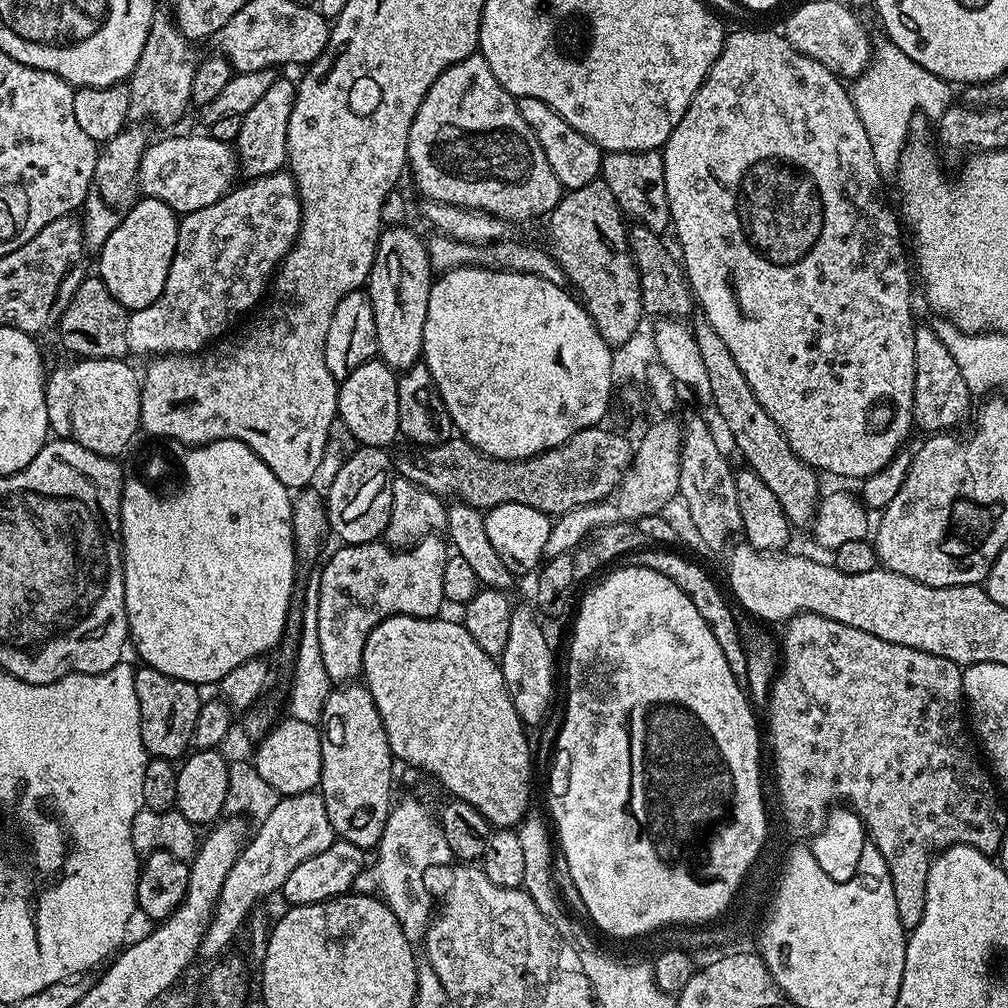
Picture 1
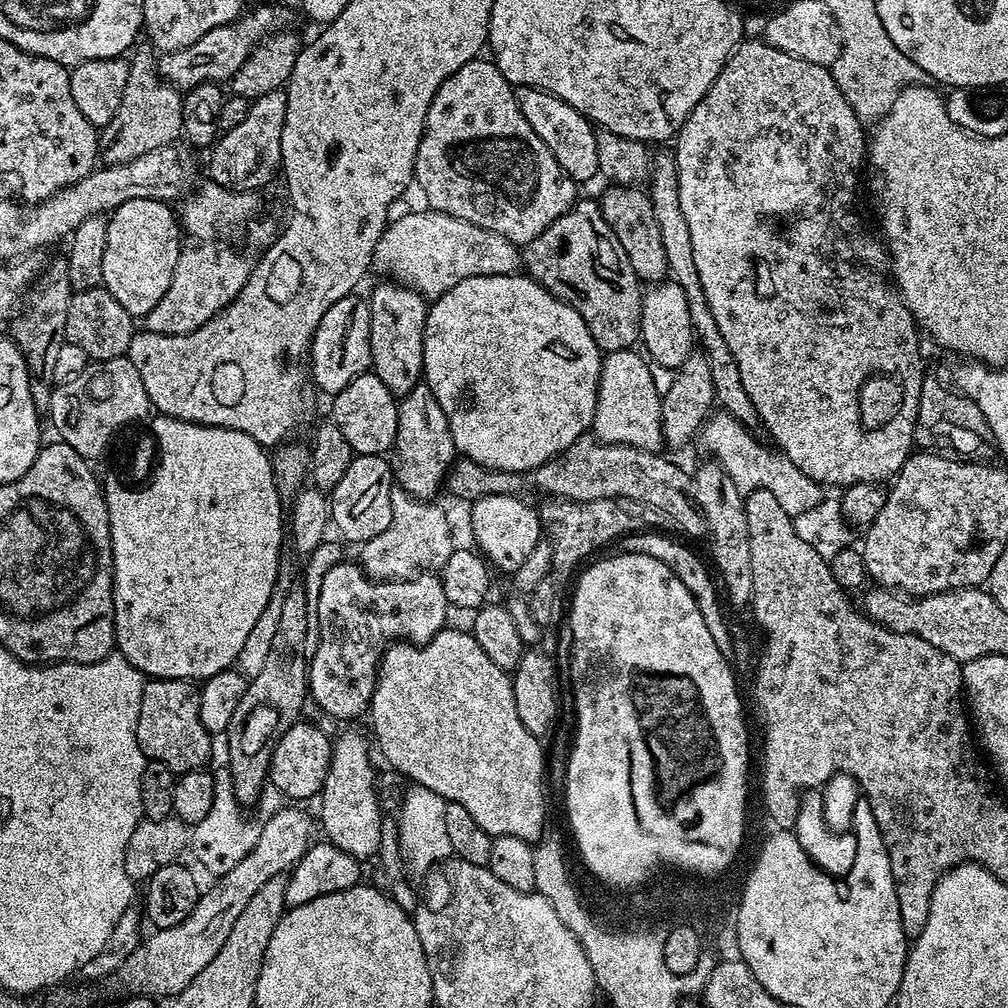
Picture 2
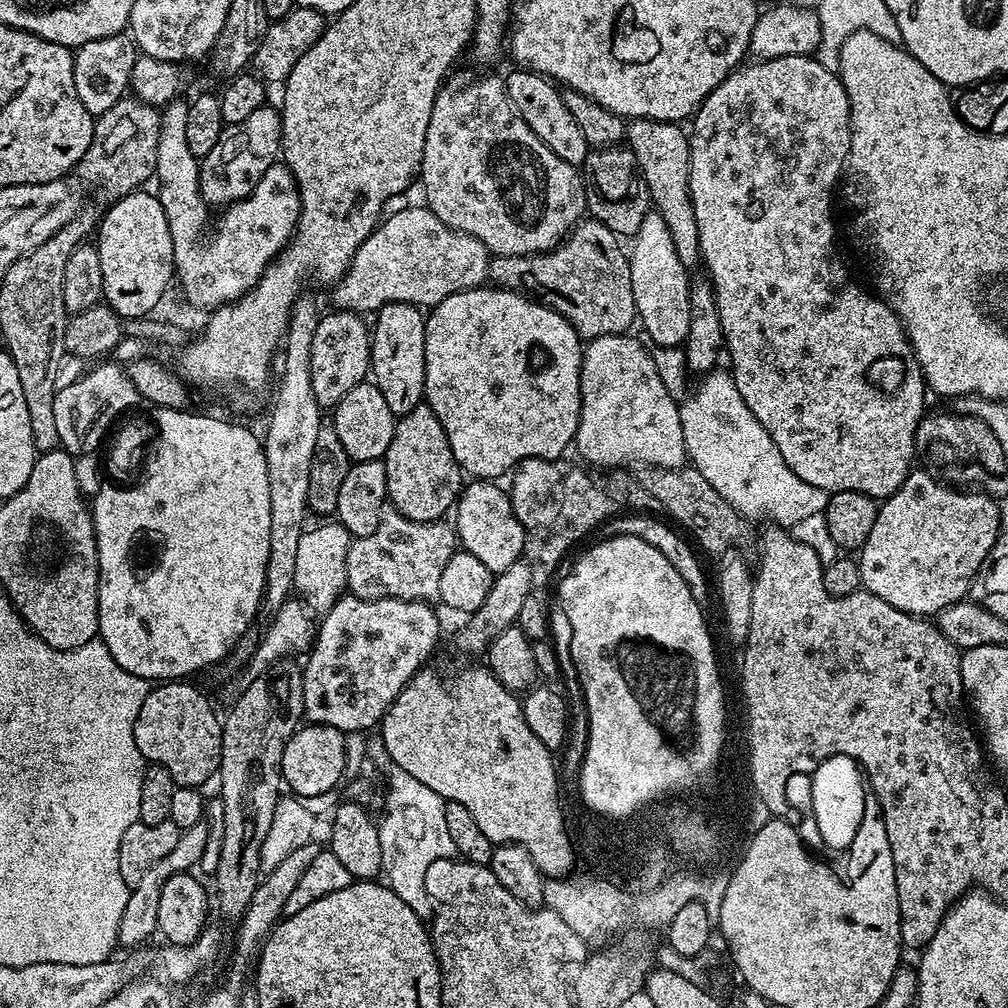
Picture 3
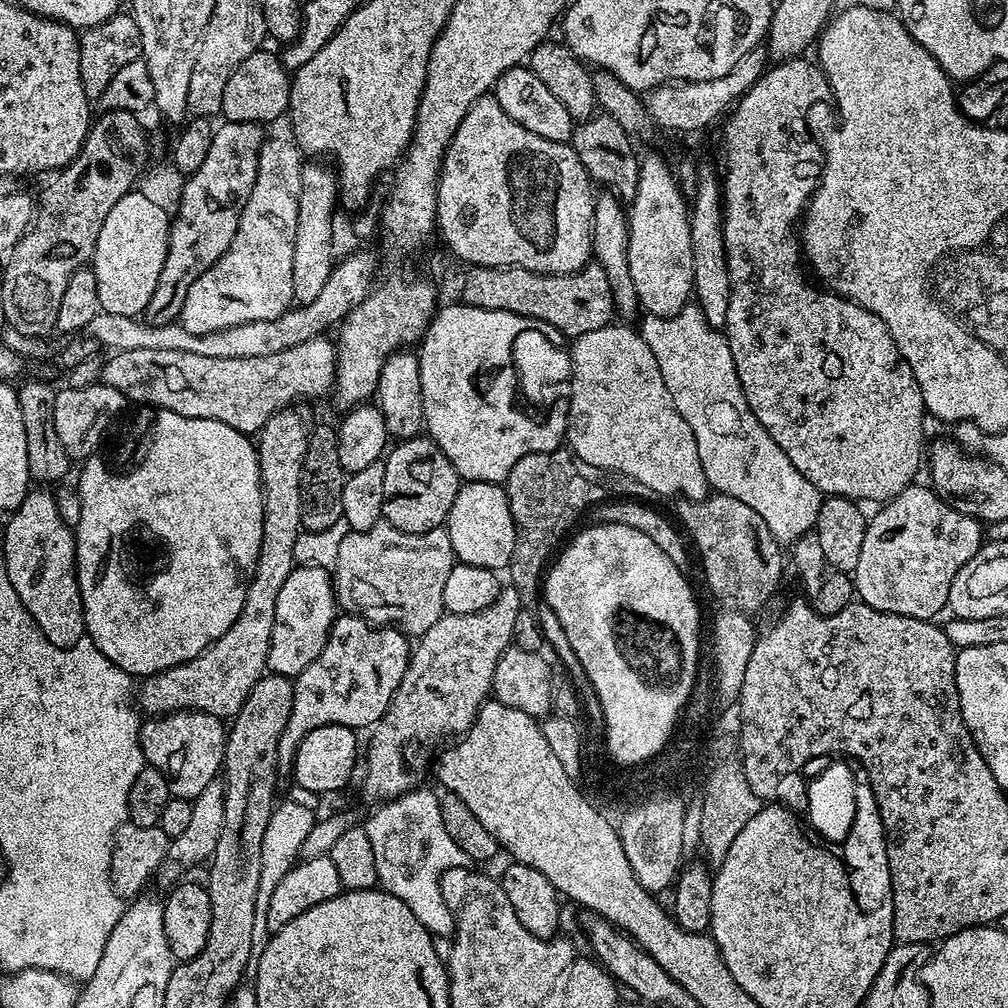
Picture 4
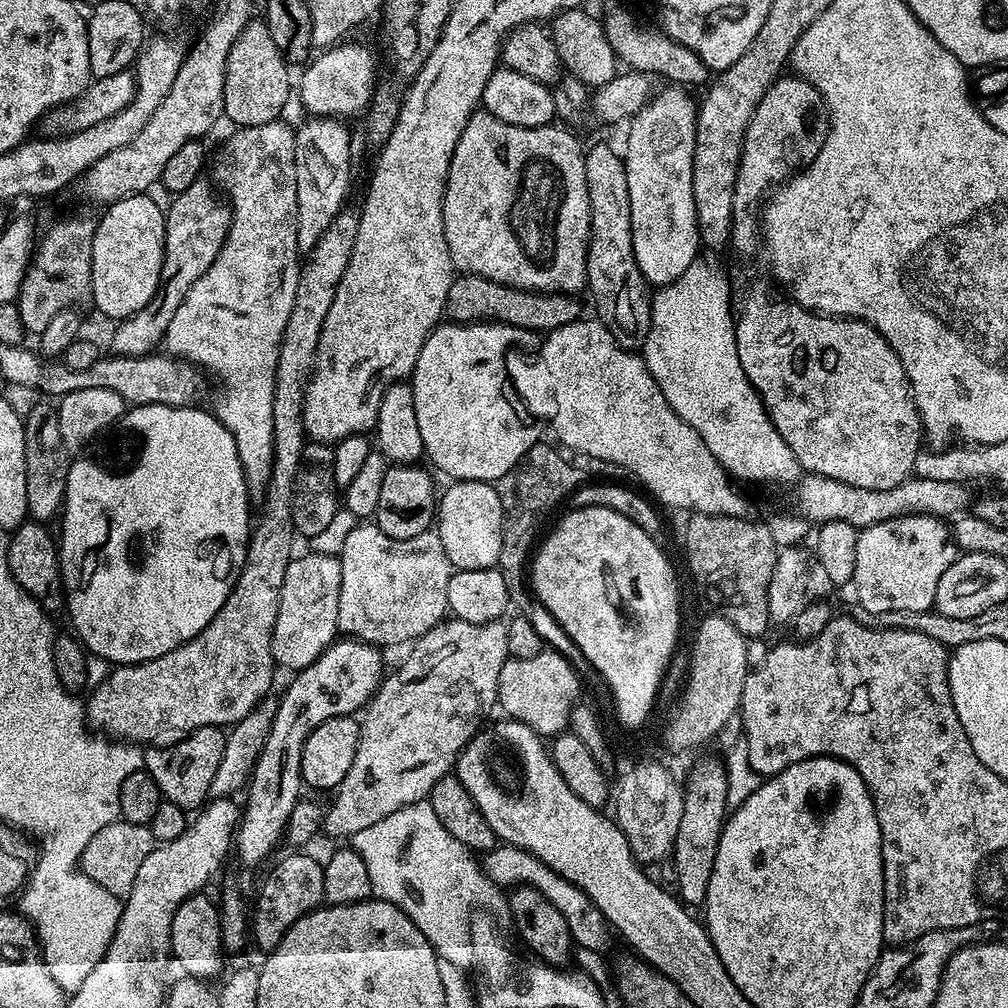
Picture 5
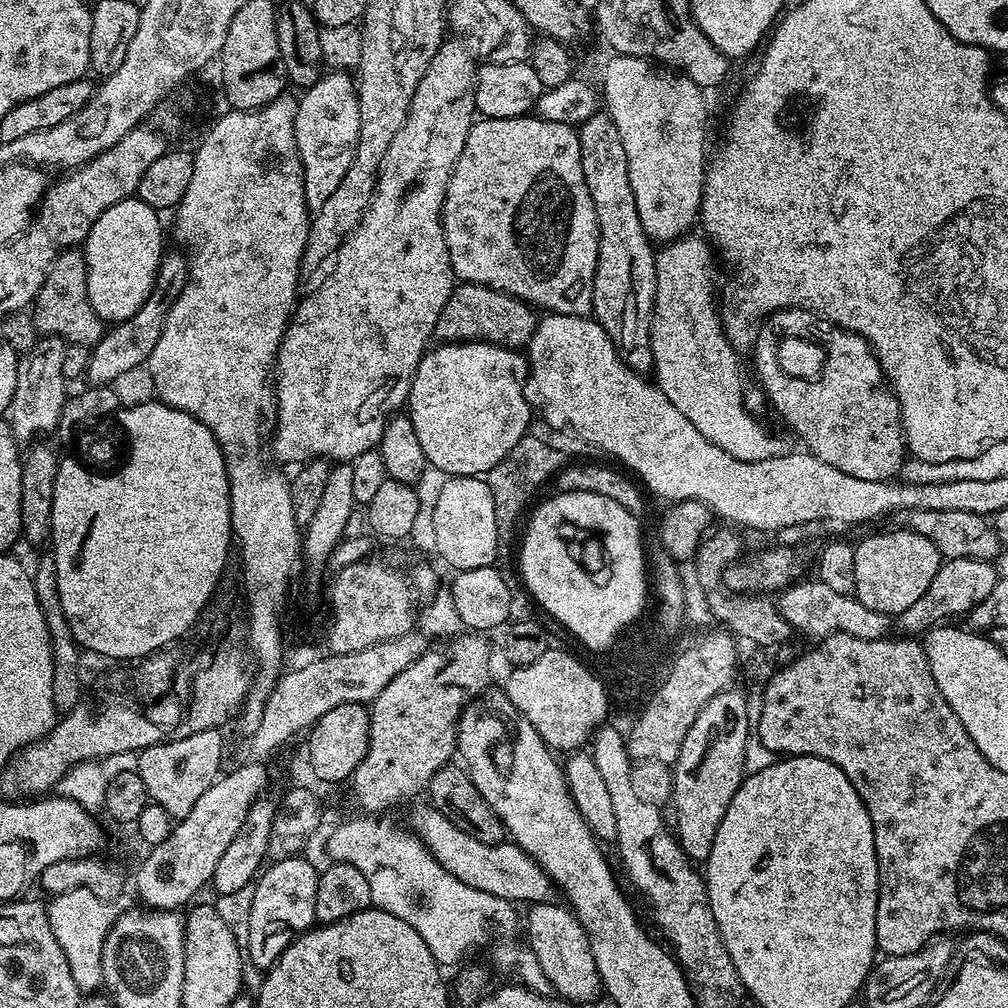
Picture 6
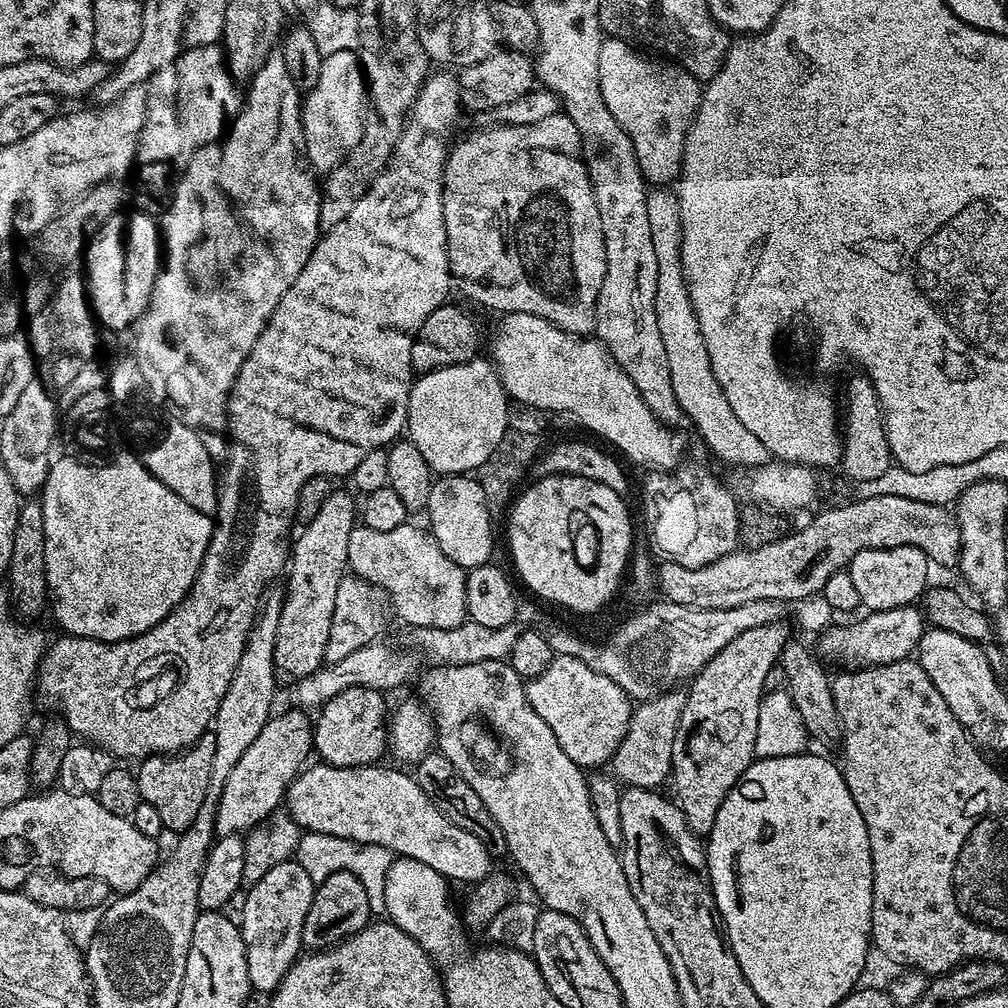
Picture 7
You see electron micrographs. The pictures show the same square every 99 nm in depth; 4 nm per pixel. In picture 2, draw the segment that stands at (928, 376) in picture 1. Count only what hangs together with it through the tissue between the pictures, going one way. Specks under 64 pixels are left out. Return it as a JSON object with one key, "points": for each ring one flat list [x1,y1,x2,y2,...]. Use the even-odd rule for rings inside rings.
{"points":[[932,378,925,379,922,394,918,398,915,443,920,446,940,446,936,444,949,440,960,451,957,453,969,461,991,461,992,452,994,456,993,445,989,443,992,431,988,428,986,418,982,418,982,410,978,410,978,406,974,406,974,402,970,402,970,398,963,396,959,390,949,388]]}

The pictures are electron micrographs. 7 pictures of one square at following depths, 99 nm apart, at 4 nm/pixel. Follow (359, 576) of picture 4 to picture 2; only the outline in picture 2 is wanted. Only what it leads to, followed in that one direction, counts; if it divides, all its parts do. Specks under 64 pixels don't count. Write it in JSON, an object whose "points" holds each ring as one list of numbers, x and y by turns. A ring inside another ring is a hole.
{"points":[[394,486,390,490,390,514,390,526,386,526,382,534,359,545,358,563,365,576,374,580,407,580,409,576,446,566,446,558,450,558,454,547,452,524,436,502,420,500]]}

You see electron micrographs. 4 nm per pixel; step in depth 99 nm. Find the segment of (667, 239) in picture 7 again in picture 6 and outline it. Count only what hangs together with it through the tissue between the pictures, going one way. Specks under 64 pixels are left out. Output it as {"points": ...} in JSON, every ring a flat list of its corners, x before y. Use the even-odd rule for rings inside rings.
{"points":[[685,234,656,252,656,301,652,311,654,383,662,390,662,394,666,394,666,398,670,398,671,404,695,426,698,434,702,434,702,438,714,442,714,446,722,446,722,450,726,450,726,454,730,454,735,460,765,460,781,451,780,440,771,436,752,417,755,415,744,406,746,392,744,376,740,373,741,353,732,347,728,337,724,335,724,325,718,307,718,288,712,285,714,252,699,235,697,236]]}

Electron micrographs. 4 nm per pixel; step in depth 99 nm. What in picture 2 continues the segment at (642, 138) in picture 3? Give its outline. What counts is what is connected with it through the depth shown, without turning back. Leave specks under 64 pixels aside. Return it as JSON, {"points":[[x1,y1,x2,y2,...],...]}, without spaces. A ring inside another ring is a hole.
{"points":[[671,151,656,152,653,155,650,175,646,181,646,191,654,206,654,218,658,221,658,231,662,234,662,246,666,250,666,262,668,263,668,276,671,283,682,286,682,294,686,294,686,306,690,309,690,322,695,343,699,351,704,353,706,362,710,362,710,382,714,382,715,403,738,422,749,426,755,425,757,418,754,402,750,402,750,394,746,394,746,386,742,386,742,373,738,370,738,362,734,362,734,354,730,354,730,346,726,346,726,338,722,338,718,330,718,322,714,322,714,314,710,314,706,293,702,291,702,278,698,278,698,270,694,267,694,250,690,247,690,230,686,227,682,206,678,206,676,157]]}

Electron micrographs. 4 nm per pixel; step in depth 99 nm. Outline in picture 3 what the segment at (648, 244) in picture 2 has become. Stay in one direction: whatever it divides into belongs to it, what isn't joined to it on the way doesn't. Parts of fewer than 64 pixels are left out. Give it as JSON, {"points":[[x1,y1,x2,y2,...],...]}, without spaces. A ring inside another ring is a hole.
{"points":[[613,146,589,151,582,168,586,173,587,187,590,189,587,211,591,219,602,222,611,232,616,233,617,237,635,236,638,228,642,226,642,218,646,218,650,210,650,201,648,187,640,176,640,169,636,167,631,148]]}

